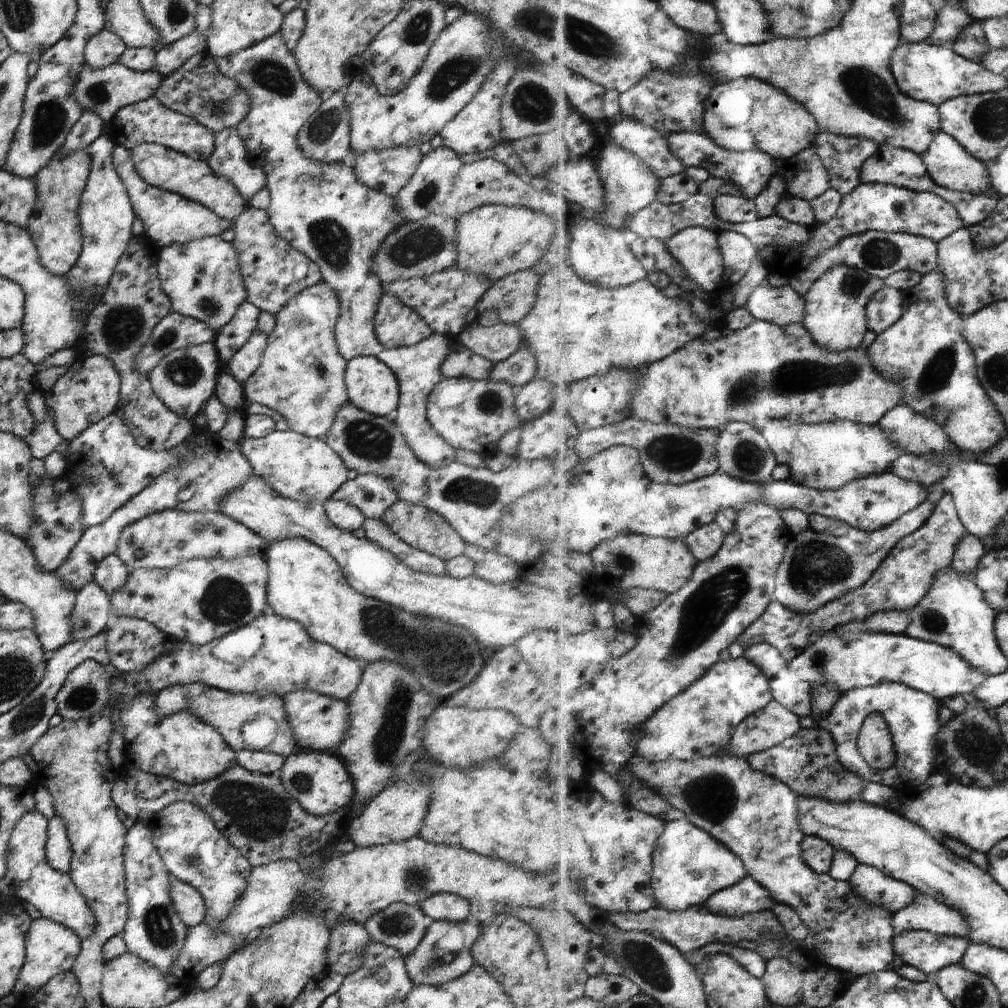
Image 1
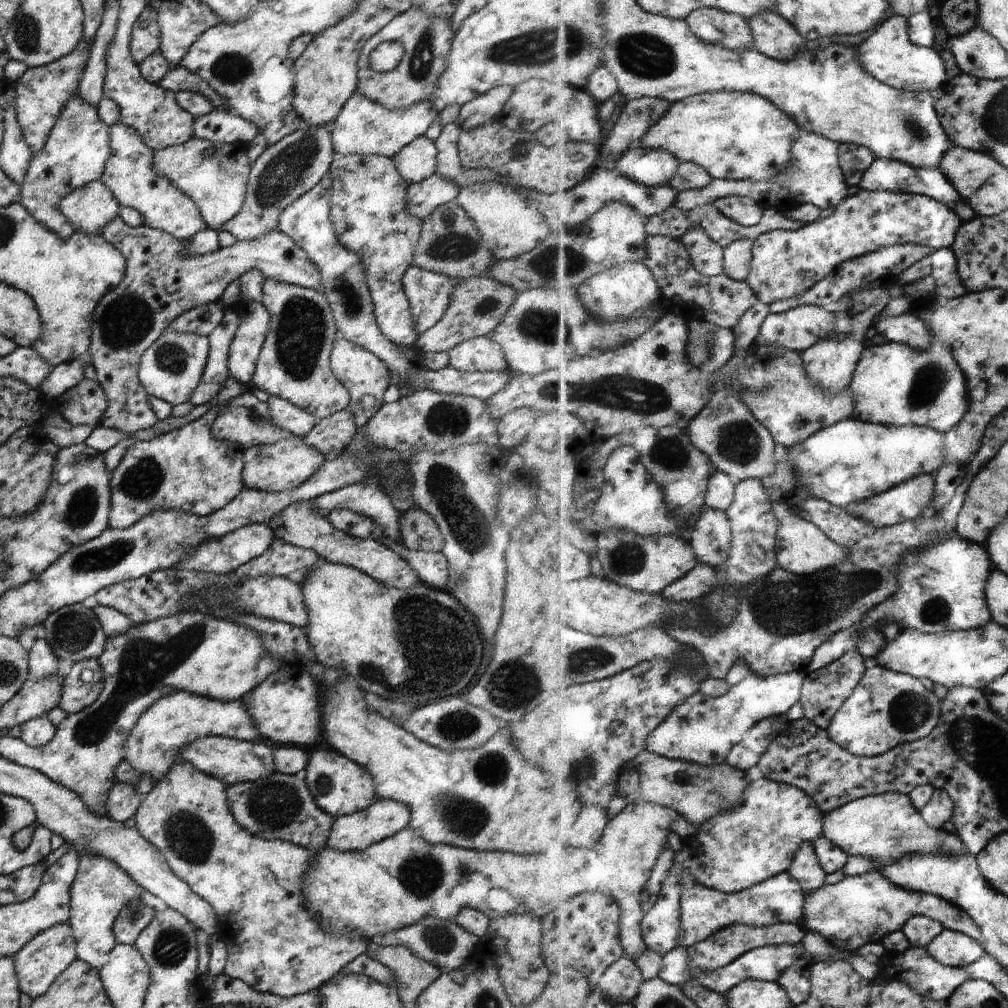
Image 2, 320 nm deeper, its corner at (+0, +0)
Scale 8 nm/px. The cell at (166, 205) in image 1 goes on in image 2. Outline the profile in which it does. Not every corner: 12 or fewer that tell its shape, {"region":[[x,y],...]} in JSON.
{"region":[[108,127],[99,182],[120,207],[177,240],[207,228],[153,166],[152,148]]}

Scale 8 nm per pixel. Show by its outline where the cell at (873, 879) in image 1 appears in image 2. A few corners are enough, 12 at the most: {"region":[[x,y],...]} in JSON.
{"region":[[879,870],[805,894],[802,926],[857,952],[915,915],[984,942],[967,912]]}

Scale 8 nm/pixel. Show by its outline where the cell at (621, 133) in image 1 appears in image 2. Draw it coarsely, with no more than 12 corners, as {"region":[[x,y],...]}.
{"region":[[629,149],[615,162],[623,176],[669,185],[680,164],[673,153]]}

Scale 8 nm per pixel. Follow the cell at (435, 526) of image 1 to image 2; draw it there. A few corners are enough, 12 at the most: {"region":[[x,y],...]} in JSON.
{"region":[[417,506],[398,516],[401,544],[440,551],[435,521]]}

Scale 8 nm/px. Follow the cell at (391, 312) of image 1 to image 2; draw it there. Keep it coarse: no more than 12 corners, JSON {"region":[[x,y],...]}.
{"region":[[336,156],[329,218],[373,316],[413,346],[402,276],[420,220],[392,158]]}

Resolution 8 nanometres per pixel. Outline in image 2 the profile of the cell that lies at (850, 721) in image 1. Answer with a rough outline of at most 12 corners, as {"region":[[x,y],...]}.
{"region":[[871,662],[828,728],[854,755],[921,740],[942,700]]}

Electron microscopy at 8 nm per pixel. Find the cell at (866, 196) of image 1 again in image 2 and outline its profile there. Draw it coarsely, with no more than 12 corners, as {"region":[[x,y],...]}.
{"region":[[859,188],[799,230],[754,240],[748,283],[771,306],[841,264],[907,243],[952,248],[933,197]]}

